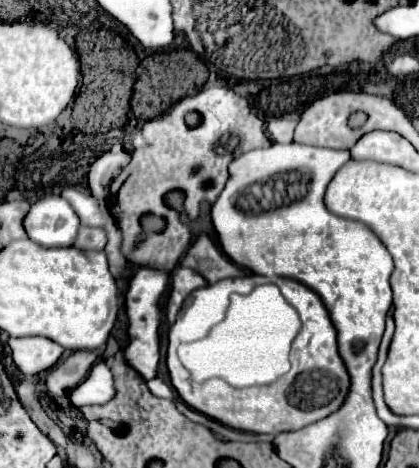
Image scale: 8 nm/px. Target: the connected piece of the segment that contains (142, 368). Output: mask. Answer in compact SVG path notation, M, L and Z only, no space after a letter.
M140 266L134 276L128 282L124 300L126 300L126 316L128 316L128 346L124 348L124 360L144 378L152 380L156 378L158 360L160 360L160 340L158 340L158 328L160 328L160 296L164 294L170 280L170 272L156 270L148 266Z

